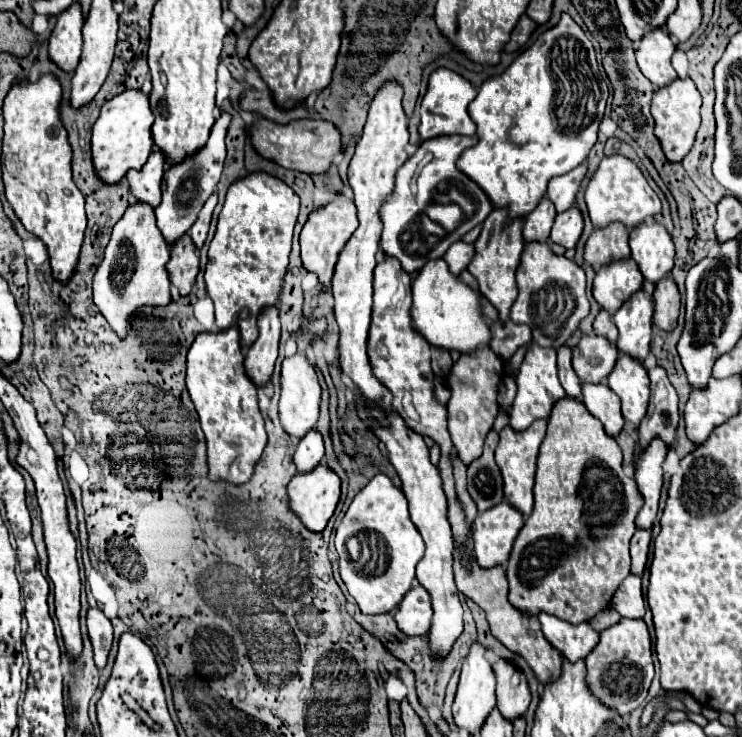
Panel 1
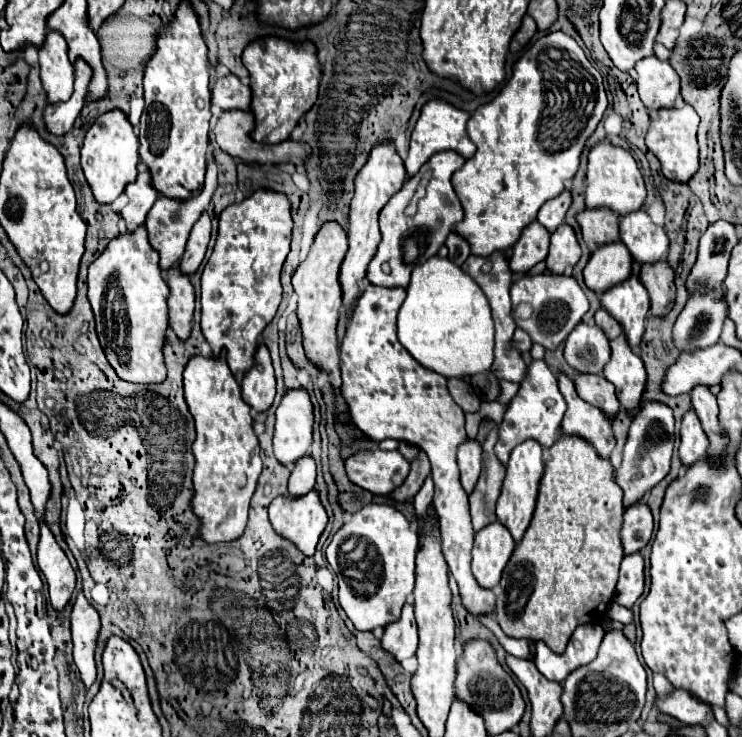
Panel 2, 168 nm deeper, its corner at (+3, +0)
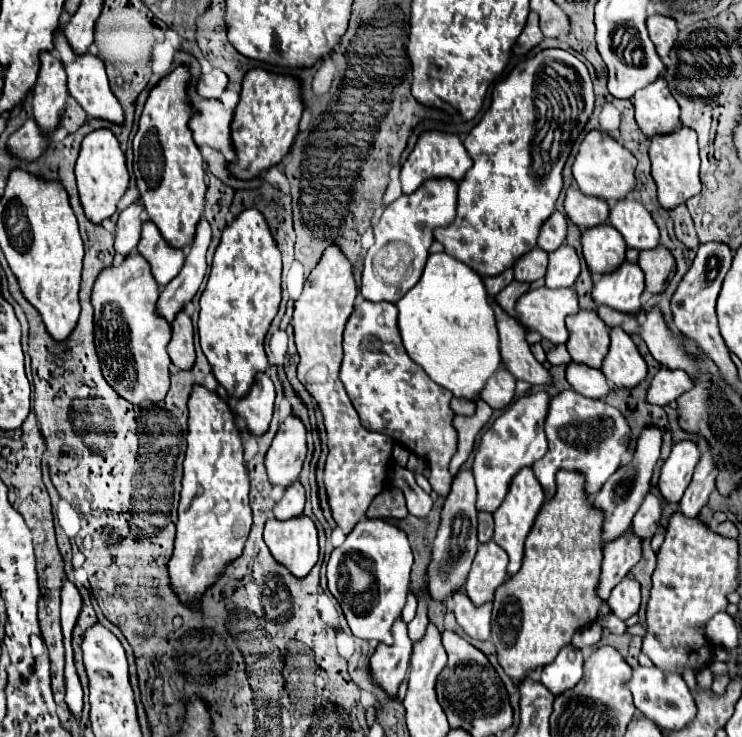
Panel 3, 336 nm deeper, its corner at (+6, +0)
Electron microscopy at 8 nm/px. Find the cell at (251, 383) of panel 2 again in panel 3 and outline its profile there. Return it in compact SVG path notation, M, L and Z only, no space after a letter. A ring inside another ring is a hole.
M258 374L250 392L236 402L236 416L246 420L246 426L252 436L266 434L274 408L274 384L268 374Z

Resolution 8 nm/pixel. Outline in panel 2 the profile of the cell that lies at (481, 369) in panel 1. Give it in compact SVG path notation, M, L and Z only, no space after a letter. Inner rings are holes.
M465 438L457 448L457 464L461 470L461 484L471 492L481 474L481 444L473 438Z

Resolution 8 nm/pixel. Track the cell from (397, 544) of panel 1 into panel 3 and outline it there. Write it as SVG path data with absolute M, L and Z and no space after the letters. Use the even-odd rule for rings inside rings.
M364 518L362 522L358 522L354 526L354 530L344 540L344 544L332 552L330 562L328 562L328 572L326 572L328 590L340 602L354 636L358 636L362 640L376 640L386 646L392 644L390 628L392 628L394 620L400 618L402 608L406 604L406 594L408 594L408 586L410 586L410 568L412 568L412 550L410 550L406 534L400 528L388 524L386 520ZM346 554L360 554L364 558L372 558L372 574L376 578L376 584L370 592L346 598L342 580L340 580L340 568L344 564ZM358 598L368 598L370 608L354 608L354 600L358 600Z

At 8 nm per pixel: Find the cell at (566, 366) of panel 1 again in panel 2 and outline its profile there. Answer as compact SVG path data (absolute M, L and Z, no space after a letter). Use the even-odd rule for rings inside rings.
M559 374L559 390L567 400L561 430L567 434L583 434L583 438L597 446L599 454L609 458L611 450L615 448L615 438L605 414L577 396L575 384L567 374Z

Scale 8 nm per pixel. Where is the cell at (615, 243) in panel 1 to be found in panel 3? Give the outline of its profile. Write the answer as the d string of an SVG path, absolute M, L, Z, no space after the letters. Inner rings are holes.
M570 186L566 192L564 210L566 210L568 218L580 230L588 230L588 228L594 228L598 224L606 224L608 214L610 214L610 208L602 198L586 196L576 186Z

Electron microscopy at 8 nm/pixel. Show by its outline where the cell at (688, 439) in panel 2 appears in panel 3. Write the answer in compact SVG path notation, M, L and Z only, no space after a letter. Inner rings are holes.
M684 440L674 444L672 454L662 464L660 478L658 478L658 490L666 502L678 504L682 500L682 494L690 484L698 458L700 458L700 452L694 442Z

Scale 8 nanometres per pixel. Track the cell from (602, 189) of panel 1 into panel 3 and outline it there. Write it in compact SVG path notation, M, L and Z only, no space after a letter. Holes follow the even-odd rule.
M590 130L578 148L576 160L572 164L572 174L574 180L578 182L578 188L584 194L598 196L608 202L616 202L626 198L626 194L634 190L636 186L634 168L636 168L636 158L628 148L624 148L618 140L610 136L602 136L600 130Z

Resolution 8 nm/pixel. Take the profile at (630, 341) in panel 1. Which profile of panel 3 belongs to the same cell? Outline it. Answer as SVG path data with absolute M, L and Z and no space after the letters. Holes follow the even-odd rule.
M624 260L618 270L596 278L592 298L596 304L606 304L614 310L636 314L640 312L640 296L644 290L644 274L638 264Z

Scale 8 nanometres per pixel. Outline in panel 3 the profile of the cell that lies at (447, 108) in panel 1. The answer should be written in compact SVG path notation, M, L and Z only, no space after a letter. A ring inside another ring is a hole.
M424 132L414 148L414 152L408 156L406 164L400 170L402 190L404 194L414 194L426 180L432 178L450 178L452 182L462 182L466 172L472 166L472 158L468 156L464 144L454 134L442 134L442 132Z

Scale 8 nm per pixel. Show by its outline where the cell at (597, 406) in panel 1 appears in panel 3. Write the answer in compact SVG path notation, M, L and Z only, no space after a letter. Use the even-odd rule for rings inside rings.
M570 362L566 368L566 380L570 382L570 386L588 398L606 398L610 392L610 386L606 382L606 376L602 374L602 370L590 368L586 364L580 362Z

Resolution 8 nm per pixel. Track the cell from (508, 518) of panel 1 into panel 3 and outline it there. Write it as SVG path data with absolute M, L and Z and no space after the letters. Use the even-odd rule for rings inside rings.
M492 540L488 546L478 546L478 554L464 586L464 592L474 606L494 600L496 588L506 580L506 566L508 556Z

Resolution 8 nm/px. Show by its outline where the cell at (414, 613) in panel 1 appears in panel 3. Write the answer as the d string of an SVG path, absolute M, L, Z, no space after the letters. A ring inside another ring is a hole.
M402 620L394 622L392 636L394 636L392 646L378 644L376 652L370 658L372 682L380 686L388 698L398 696L398 688L406 678L406 670L412 654L412 642L408 638L408 630Z

